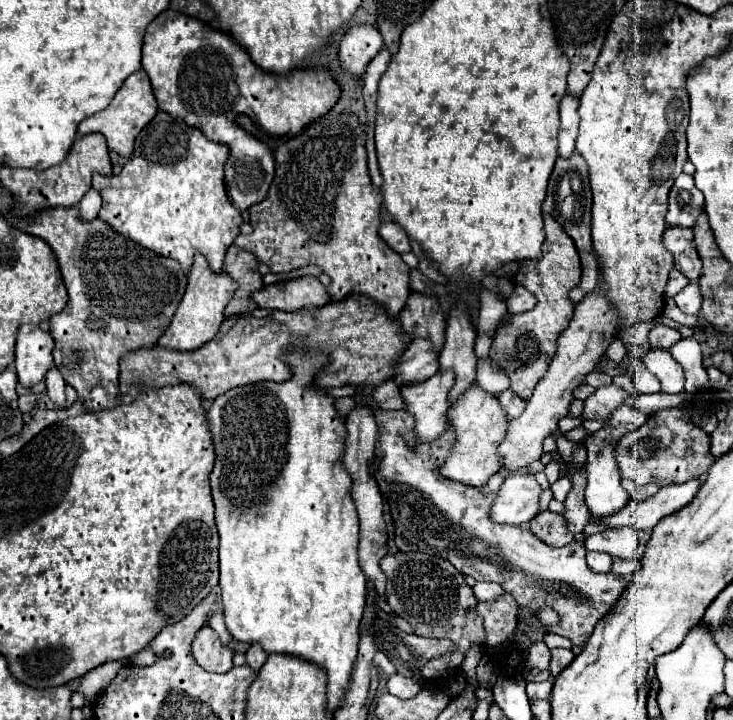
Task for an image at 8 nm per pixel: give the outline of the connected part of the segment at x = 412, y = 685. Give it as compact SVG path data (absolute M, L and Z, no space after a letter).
M393 673L393 675L387 677L387 689L389 689L389 693L393 693L399 699L409 699L409 697L417 695L421 687L413 679L403 677L399 673Z

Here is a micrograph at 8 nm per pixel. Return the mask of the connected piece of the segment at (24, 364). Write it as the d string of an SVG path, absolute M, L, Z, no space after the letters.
M23 325L17 333L15 371L23 387L33 387L43 381L53 367L53 337L39 325Z

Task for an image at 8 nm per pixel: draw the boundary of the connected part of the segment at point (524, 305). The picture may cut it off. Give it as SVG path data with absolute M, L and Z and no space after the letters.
M515 285L513 293L507 297L507 309L509 313L523 313L523 311L529 311L533 309L537 303L537 299L533 297L531 291L527 291L525 287L521 285Z

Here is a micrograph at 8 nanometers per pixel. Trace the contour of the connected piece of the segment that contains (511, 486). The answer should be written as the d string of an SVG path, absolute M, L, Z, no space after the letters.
M513 473L505 477L505 483L495 495L493 507L489 509L495 523L525 525L537 515L541 487L529 473Z

